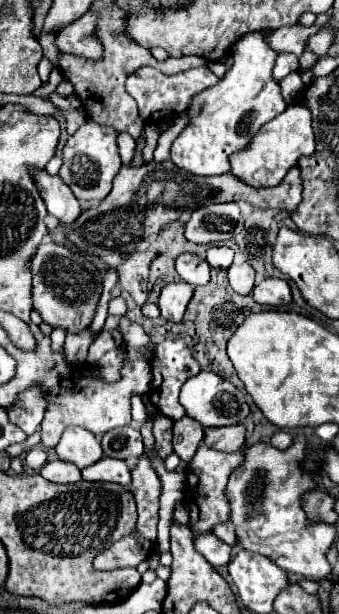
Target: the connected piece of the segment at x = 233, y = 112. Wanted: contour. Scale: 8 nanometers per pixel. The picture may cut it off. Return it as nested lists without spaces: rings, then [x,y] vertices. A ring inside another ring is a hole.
[[[270,28],[248,32],[234,44],[234,64],[226,76],[212,88],[204,90],[194,102],[204,102],[200,110],[190,112],[190,124],[180,132],[172,144],[172,162],[198,176],[216,176],[230,170],[228,156],[244,150],[250,138],[262,124],[276,118],[288,104],[282,100],[280,88],[272,80],[272,68],[276,62],[276,50],[268,44]]]

